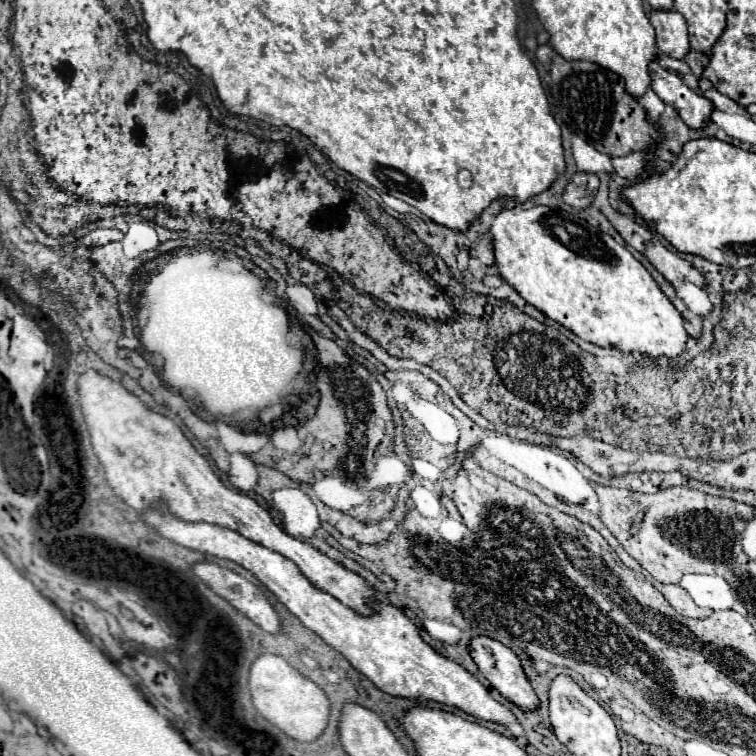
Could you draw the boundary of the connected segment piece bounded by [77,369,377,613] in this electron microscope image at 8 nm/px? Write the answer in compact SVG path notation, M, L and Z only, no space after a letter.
M85 371L79 377L77 387L79 405L91 435L93 451L105 469L107 483L127 505L141 513L147 505L151 505L151 501L165 499L171 513L183 517L185 521L211 521L235 529L243 537L275 549L277 553L295 561L311 583L327 589L327 593L339 597L339 601L345 605L359 609L359 613L371 613L369 599L377 593L363 577L347 571L343 565L331 561L311 545L287 535L275 525L271 515L245 493L227 489L213 473L211 465L187 441L175 421L151 411L119 381L113 381L99 371Z

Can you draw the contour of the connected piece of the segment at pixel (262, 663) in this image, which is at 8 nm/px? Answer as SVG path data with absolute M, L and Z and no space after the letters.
M259 655L249 671L249 691L255 709L271 725L297 741L315 741L327 727L329 699L311 679L301 675L279 655Z

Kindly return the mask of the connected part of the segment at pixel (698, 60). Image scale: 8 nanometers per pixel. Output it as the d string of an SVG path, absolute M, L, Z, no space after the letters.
M691 51L691 53L685 57L685 63L691 67L693 75L695 75L697 79L701 79L703 69L709 65L709 57L707 57L705 53L695 53L695 51Z

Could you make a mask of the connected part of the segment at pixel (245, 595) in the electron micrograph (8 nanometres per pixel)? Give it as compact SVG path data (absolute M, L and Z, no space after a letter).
M195 563L191 565L191 571L215 595L225 599L231 607L235 607L239 613L249 617L261 629L265 629L267 633L279 633L281 621L259 587L255 587L241 575L229 569L223 569L215 563Z

